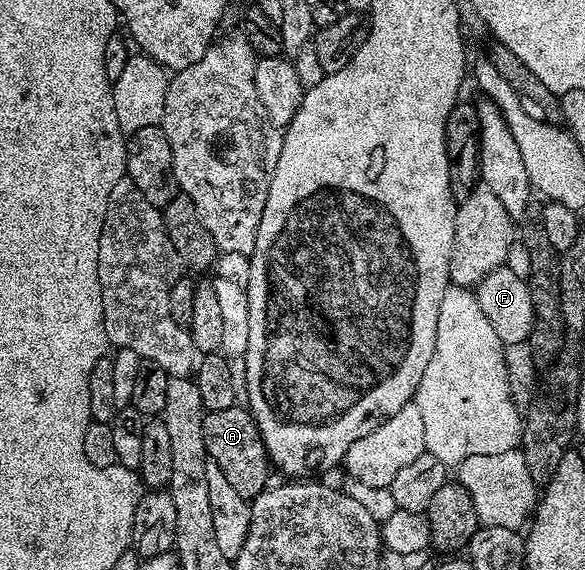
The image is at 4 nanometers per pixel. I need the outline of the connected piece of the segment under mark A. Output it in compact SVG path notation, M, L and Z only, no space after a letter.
M235 404L232 408L206 410L202 415L202 427L209 461L214 462L220 472L224 472L232 489L248 500L253 500L260 491L267 489L271 481L272 463L266 454L254 415L249 409Z

